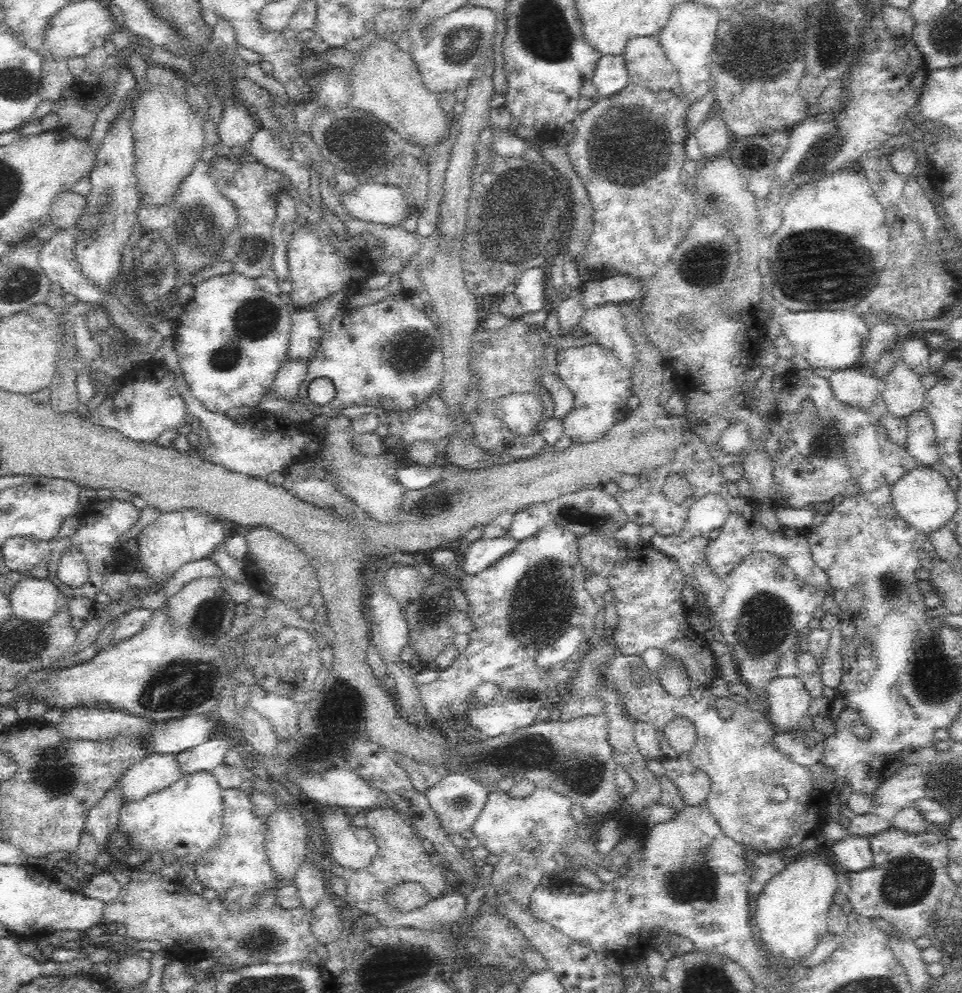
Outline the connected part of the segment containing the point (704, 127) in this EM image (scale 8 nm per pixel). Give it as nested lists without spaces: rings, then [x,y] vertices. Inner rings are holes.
[[[720,118],[706,120],[695,132],[695,139],[704,157],[714,158],[726,154],[732,134]]]

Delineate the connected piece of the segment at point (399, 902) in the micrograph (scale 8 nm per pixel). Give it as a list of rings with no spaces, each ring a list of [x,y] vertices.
[[[419,882],[397,884],[385,894],[388,904],[400,912],[422,908],[427,902],[430,902],[432,896]]]

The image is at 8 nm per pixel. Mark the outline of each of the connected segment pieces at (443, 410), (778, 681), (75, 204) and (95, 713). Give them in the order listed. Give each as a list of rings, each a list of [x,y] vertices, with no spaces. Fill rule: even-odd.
[[[436,389],[421,405],[416,406],[411,411],[389,411],[390,417],[384,420],[389,428],[391,435],[400,438],[406,445],[410,446],[417,441],[428,441],[436,443],[441,438],[448,437],[454,428],[454,419],[448,416],[448,407],[444,399],[440,398],[440,389]]]
[[[775,676],[765,692],[770,706],[765,713],[779,732],[797,728],[798,722],[808,714],[812,698],[797,676]]]
[[[74,191],[58,192],[48,210],[49,218],[57,229],[69,231],[80,220],[85,206],[85,196]]]
[[[101,705],[74,706],[66,710],[61,722],[50,724],[62,736],[72,740],[106,740],[116,734],[133,734],[144,737],[150,727],[144,718],[124,712],[100,710]]]

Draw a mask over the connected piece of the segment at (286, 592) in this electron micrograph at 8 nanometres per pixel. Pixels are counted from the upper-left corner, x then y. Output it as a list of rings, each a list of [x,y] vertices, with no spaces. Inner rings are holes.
[[[249,527],[248,534],[243,537],[248,547],[244,558],[246,582],[290,609],[300,610],[303,606],[311,605],[313,595],[319,592],[319,580],[308,556],[291,540],[270,528]]]

